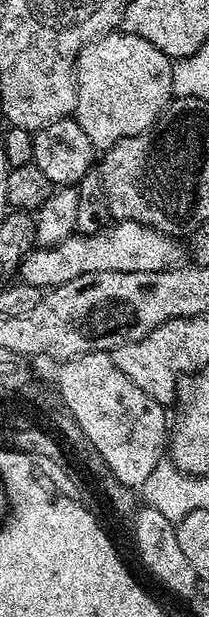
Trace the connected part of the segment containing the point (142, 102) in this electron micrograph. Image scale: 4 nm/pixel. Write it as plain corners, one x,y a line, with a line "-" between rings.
127,33
101,35
80,50
76,62
74,118
93,148
107,149
118,141
142,135
171,104
173,60
150,41

